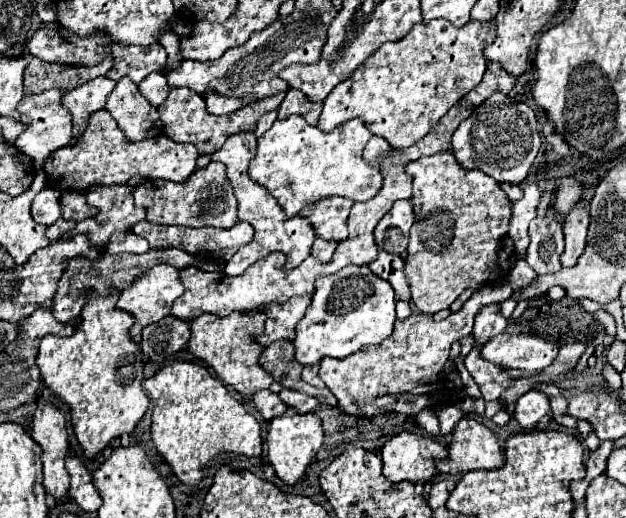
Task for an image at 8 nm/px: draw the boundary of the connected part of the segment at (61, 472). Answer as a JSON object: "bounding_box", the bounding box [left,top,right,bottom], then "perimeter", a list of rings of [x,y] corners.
{"bounding_box":[31,404,69,502],"perimeter":[[[41,404],[33,418],[31,436],[43,450],[41,460],[45,492],[51,494],[57,502],[61,502],[69,496],[69,474],[65,470],[69,442],[63,414],[51,404]]]}

